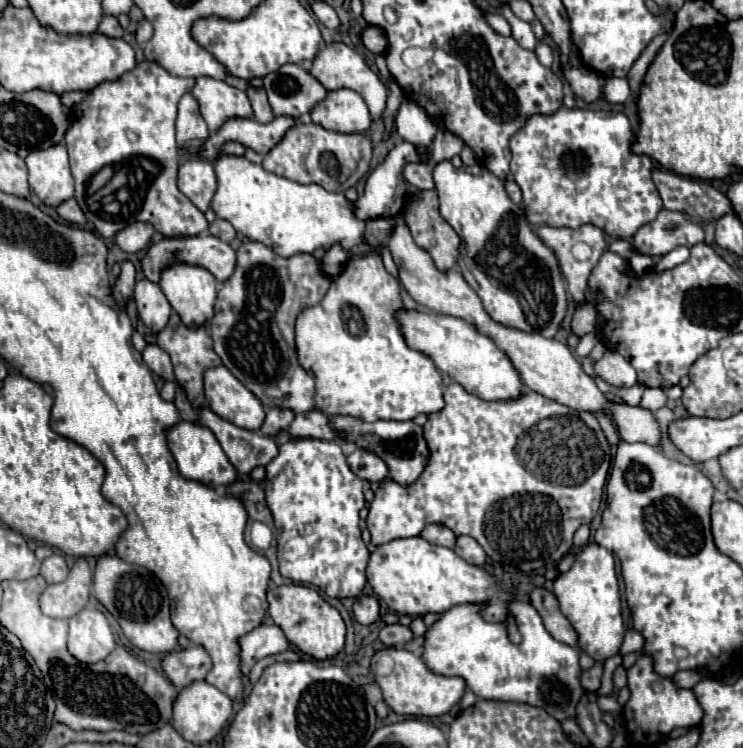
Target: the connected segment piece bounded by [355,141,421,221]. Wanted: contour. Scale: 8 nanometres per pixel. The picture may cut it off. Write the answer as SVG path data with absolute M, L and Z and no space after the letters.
M399 143L395 145L387 159L369 175L367 179L367 185L365 185L365 193L355 201L355 215L359 215L359 219L367 221L371 217L375 217L375 211L377 209L377 217L397 217L403 209L403 203L405 203L405 193L407 193L407 185L405 185L405 177L403 177L403 167L405 163L413 163L413 161L419 161L421 157L417 155L417 149L411 145L411 143Z

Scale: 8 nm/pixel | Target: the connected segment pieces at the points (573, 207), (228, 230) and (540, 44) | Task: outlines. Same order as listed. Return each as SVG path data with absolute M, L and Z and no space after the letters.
M561 107L555 115L533 115L525 127L511 137L511 179L523 191L523 205L531 225L551 227L581 227L593 223L601 227L609 237L631 239L635 231L655 219L661 197L651 181L653 163L647 155L631 151L635 143L635 131L623 113L603 115L591 109L567 109Z
M215 219L215 221L209 225L209 231L211 231L211 235L215 235L215 237L227 241L227 243L235 237L235 229L233 229L231 223L227 223L225 219Z
M545 33L543 39L537 41L537 49L535 49L539 61L541 61L545 67L551 67L551 63L553 63L553 51L551 51L551 47L549 47L549 39L551 39L549 33Z

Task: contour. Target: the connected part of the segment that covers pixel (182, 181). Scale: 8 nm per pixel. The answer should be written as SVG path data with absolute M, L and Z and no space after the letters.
M183 159L179 163L177 185L199 211L207 211L217 189L217 175L213 171L213 165L207 161Z

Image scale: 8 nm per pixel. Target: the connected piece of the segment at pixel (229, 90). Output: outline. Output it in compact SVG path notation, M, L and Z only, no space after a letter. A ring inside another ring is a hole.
M197 77L191 95L199 101L201 115L211 135L223 125L223 121L231 117L253 117L247 95L227 85L225 81L217 81L211 77Z

